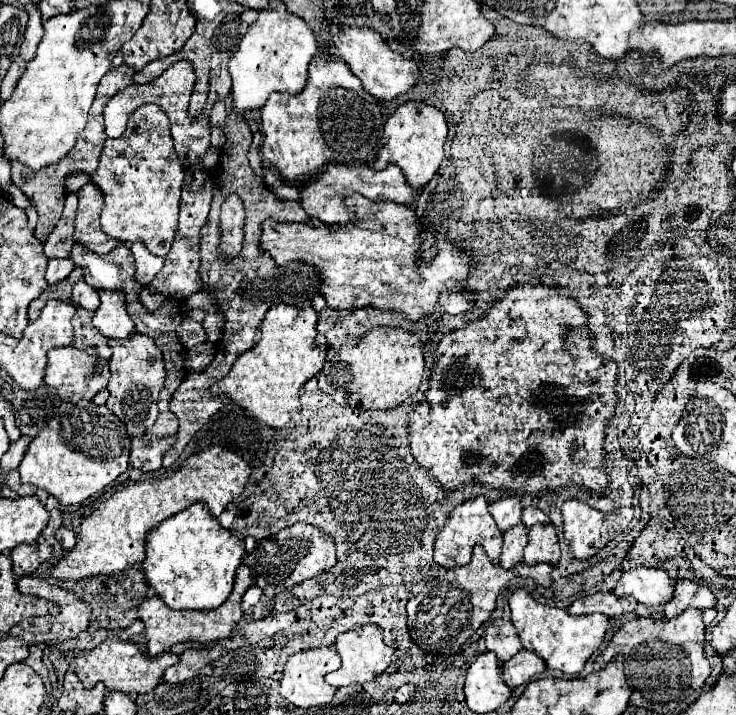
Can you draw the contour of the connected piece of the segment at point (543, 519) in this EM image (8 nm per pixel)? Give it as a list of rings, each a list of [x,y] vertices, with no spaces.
[[[525,507],[521,521],[523,521],[527,527],[533,527],[535,523],[549,523],[549,517],[547,517],[541,509],[537,509],[537,507]]]

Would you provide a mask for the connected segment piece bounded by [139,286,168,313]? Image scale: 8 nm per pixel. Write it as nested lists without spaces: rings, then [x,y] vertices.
[[[146,286],[143,291],[141,291],[139,300],[147,311],[152,313],[159,309],[159,307],[163,305],[164,301],[168,300],[168,297],[165,297],[165,295],[161,295],[159,293],[151,293],[148,286]]]

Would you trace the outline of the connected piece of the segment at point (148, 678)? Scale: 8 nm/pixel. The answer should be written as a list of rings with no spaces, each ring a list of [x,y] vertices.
[[[107,637],[99,647],[91,651],[79,651],[67,657],[71,671],[77,673],[81,683],[91,689],[95,683],[103,681],[109,691],[125,691],[125,693],[151,693],[157,685],[159,679],[163,677],[163,671],[169,665],[175,665],[179,657],[175,653],[163,653],[157,657],[145,655],[137,643],[133,641],[123,641],[121,637]]]

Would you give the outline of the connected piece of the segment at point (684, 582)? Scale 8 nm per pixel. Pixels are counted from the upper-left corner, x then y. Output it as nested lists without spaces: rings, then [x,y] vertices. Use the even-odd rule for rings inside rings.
[[[677,579],[673,599],[665,603],[663,609],[665,609],[665,617],[677,617],[677,613],[681,613],[687,607],[707,609],[713,605],[715,605],[715,597],[709,591],[709,587],[689,579]]]

